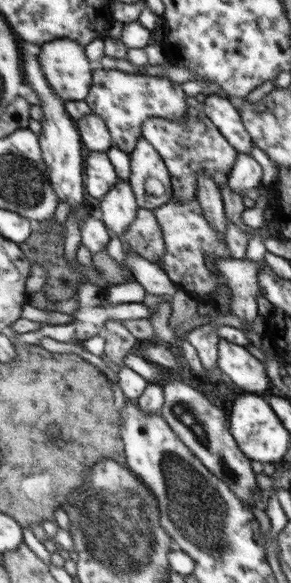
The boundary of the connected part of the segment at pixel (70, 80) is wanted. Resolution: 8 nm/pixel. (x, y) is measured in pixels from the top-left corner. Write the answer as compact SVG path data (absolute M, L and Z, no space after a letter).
M68 37L54 39L41 45L37 57L46 75L46 82L63 101L85 100L90 92L94 65L88 60L85 48Z

